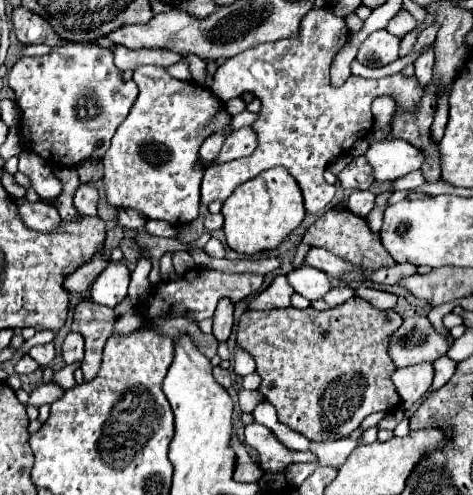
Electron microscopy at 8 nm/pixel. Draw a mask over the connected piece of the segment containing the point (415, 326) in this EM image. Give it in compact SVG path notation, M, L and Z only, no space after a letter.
M425 316L405 318L389 338L389 356L397 368L433 362L447 352L447 342Z

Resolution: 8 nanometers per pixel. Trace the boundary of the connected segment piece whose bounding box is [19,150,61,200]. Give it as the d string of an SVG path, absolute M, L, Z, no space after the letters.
M31 150L19 154L19 172L31 180L31 188L43 198L57 198L61 194L61 182L53 176L51 166Z

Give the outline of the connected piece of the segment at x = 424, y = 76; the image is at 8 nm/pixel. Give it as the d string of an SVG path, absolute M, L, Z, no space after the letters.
M425 50L417 60L415 60L415 76L421 78L421 84L427 86L431 78L431 68L433 68L433 50Z

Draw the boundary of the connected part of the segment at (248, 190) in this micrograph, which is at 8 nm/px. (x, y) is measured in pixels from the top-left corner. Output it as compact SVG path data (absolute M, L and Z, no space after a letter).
M283 166L263 170L255 178L237 186L235 192L223 202L221 212L225 216L223 230L227 244L241 254L255 254L275 248L305 218L301 188L289 170L283 170Z

